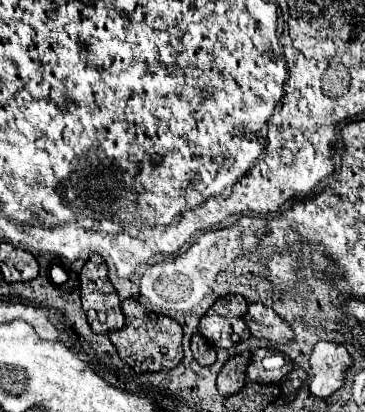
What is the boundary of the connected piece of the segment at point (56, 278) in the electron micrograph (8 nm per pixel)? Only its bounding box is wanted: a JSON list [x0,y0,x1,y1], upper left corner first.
[49,264,68,285]

